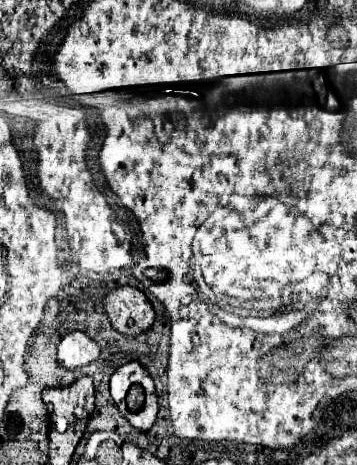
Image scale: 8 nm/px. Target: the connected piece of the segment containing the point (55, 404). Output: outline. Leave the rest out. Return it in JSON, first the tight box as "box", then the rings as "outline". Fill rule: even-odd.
{"box":[42,376,94,438],"outline":[[[82,376],[72,386],[44,390],[42,400],[44,400],[44,404],[48,404],[52,408],[52,414],[50,414],[52,428],[50,428],[50,432],[60,434],[54,428],[54,418],[56,416],[64,416],[64,418],[68,418],[68,430],[62,432],[62,434],[70,438],[74,434],[74,430],[82,430],[82,426],[78,426],[78,420],[74,418],[74,408],[82,406],[90,414],[94,412],[94,386],[92,386],[92,378]]]}

